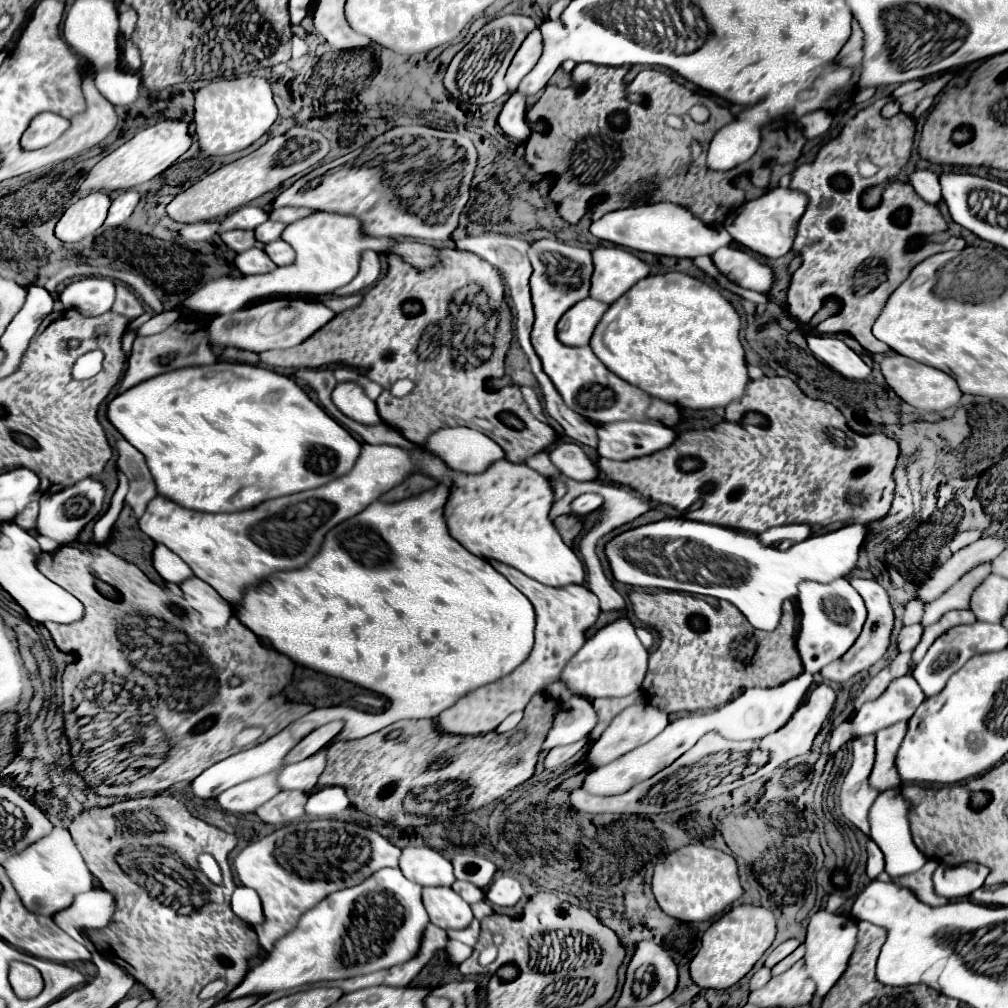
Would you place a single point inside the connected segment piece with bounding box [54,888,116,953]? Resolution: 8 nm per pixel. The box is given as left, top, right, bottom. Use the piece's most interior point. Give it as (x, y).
(93, 909)

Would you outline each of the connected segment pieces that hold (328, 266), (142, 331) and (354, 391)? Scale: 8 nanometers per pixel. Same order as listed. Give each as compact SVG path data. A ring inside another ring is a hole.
M314 212L286 226L282 240L296 250L296 260L290 266L276 268L262 276L224 276L200 286L184 304L194 314L216 316L224 312L224 306L248 306L254 300L276 298L276 296L328 296L334 288L348 284L360 266L360 258L366 250L388 250L398 244L392 236L370 236L362 232L362 222L350 214L336 212Z
M164 310L164 312L152 316L148 322L144 322L144 324L136 330L136 336L152 336L152 334L156 334L156 332L162 332L162 330L166 330L174 320L180 317L182 317L182 314L179 311Z
M338 384L332 392L332 400L338 406L338 410L354 422L360 422L364 426L376 426L382 422L376 404L364 394L364 390L358 384Z

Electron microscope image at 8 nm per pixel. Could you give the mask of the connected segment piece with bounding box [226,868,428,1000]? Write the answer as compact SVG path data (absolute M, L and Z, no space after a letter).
M398 868L378 870L362 884L332 892L308 910L300 924L280 938L274 950L226 998L234 1000L254 992L272 994L308 982L340 980L396 966L416 956L426 924L422 886L404 878Z

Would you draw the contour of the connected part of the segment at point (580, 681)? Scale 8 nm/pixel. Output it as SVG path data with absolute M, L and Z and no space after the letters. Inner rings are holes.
M622 618L614 624L604 626L596 632L582 650L568 660L564 666L564 674L560 674L560 682L570 690L572 696L582 696L588 700L602 696L628 696L640 690L648 666L648 650L640 644L636 630L628 618Z

